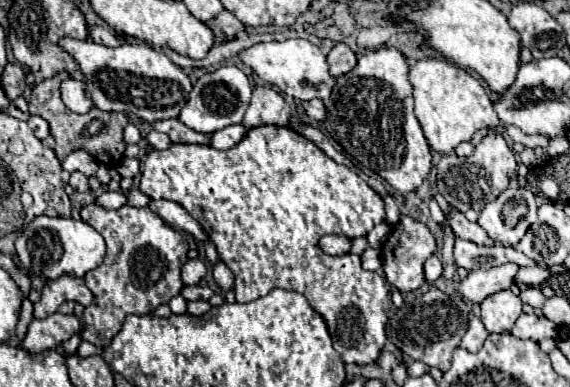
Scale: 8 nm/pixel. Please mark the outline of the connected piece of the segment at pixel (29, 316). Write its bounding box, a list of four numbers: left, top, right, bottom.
[17,298,33,340]

